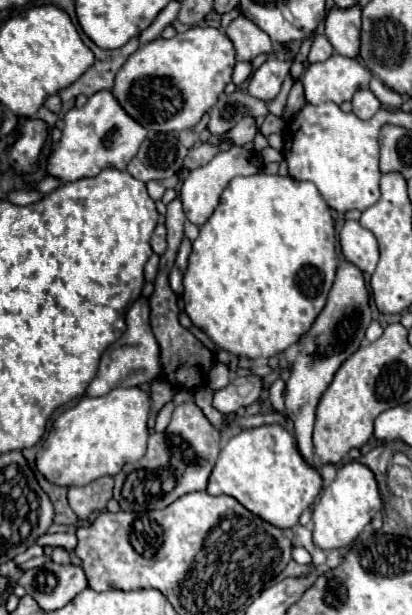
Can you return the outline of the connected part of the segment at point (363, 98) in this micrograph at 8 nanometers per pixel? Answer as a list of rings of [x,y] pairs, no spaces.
[[[358,89],[352,97],[352,111],[360,119],[370,119],[380,109],[380,101],[370,89]]]

